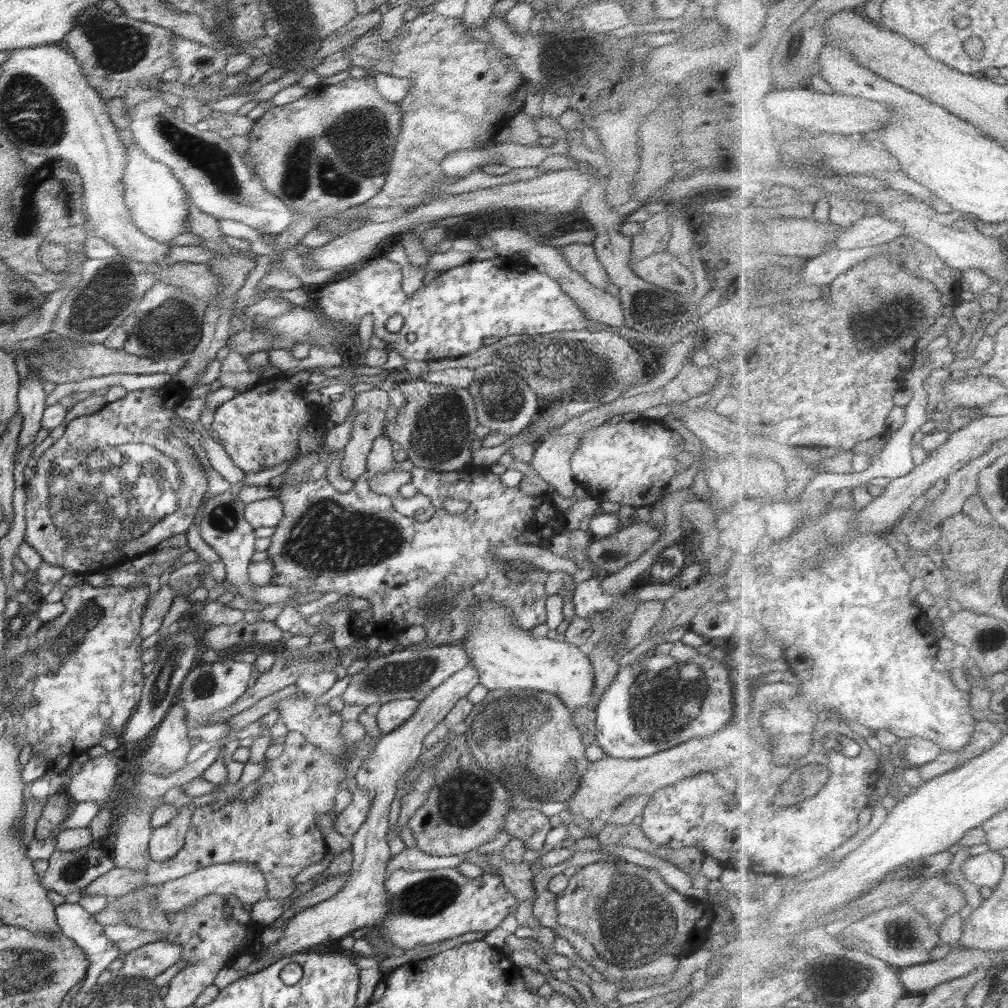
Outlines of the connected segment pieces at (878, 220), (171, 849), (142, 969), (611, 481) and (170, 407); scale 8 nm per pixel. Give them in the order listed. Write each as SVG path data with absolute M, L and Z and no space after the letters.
M870 216L870 218L856 222L846 232L846 236L838 240L835 249L853 250L866 248L866 246L878 246L878 244L882 246L902 236L905 236L905 227L901 223L882 216Z
M189 804L188 808L178 810L174 818L161 828L153 830L149 846L149 855L156 862L168 860L178 853L185 844L186 828L190 827L190 818L196 808Z
M158 940L126 953L124 965L113 976L153 979L170 966L177 964L181 957L182 946Z
M649 419L640 421L621 420L618 424L604 422L598 428L586 430L578 442L578 448L574 448L574 454L570 460L572 477L578 481L592 499L602 502L616 502L620 505L628 505L637 508L655 506L668 482L684 471L680 462L676 459L676 452L684 449L682 436L661 420Z
M171 381L159 389L149 388L139 391L128 391L124 398L114 402L107 402L106 406L102 407L102 410L71 420L66 425L62 436L55 439L53 445L38 457L36 464L33 464L35 474L25 485L26 505L24 505L24 518L26 518L26 530L23 542L35 548L38 554L42 556L42 560L50 564L50 566L60 566L68 572L88 574L97 571L102 572L113 567L116 568L147 552L152 552L163 540L179 533L186 533L186 530L190 528L190 524L195 520L198 506L202 503L204 494L209 490L209 476L206 473L206 469L202 467L202 463L200 463L200 459L198 459L194 449L183 439L168 432L174 422L181 423L184 432L192 432L196 428L196 423L182 419L175 411L176 407L180 406L181 401L188 394L189 391L184 386L181 386L176 381Z

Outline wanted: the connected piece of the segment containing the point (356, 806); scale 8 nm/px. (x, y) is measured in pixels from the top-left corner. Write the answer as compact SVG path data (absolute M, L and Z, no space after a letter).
M357 787L352 793L352 802L334 818L334 830L348 838L354 836L366 821L370 802L372 795L366 788Z

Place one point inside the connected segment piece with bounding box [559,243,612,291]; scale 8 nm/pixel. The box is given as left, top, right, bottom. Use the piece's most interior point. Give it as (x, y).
(580, 257)

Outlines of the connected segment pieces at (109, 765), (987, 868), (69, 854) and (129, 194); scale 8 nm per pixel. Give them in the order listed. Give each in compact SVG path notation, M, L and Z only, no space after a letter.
M112 755L90 758L80 771L69 778L67 794L78 802L104 804L112 798L116 778L121 774L116 768L118 760Z
M1000 852L970 856L964 864L964 873L970 882L981 886L994 887L1005 878L1006 858Z
M97 844L80 847L76 851L56 849L48 858L48 869L41 878L47 890L66 896L86 888L96 878L115 867L111 853Z
M138 145L126 147L126 172L124 172L125 204L133 224L149 238L168 243L178 235L186 233L186 192L172 169L150 158Z

